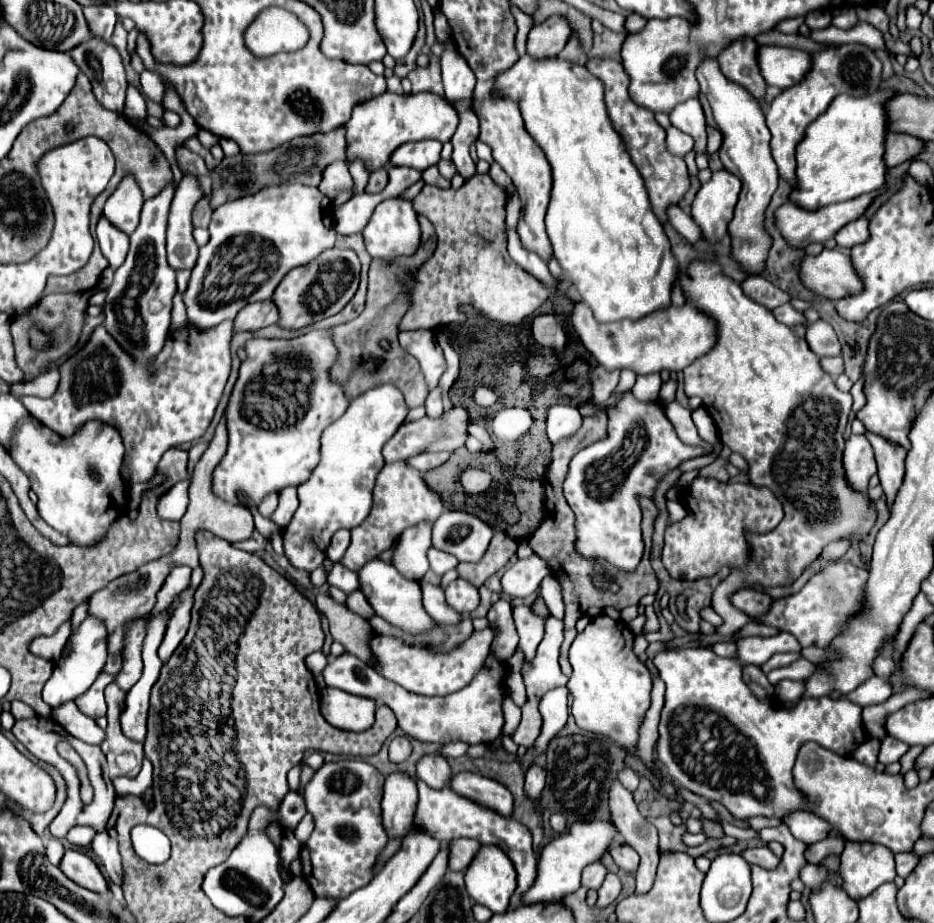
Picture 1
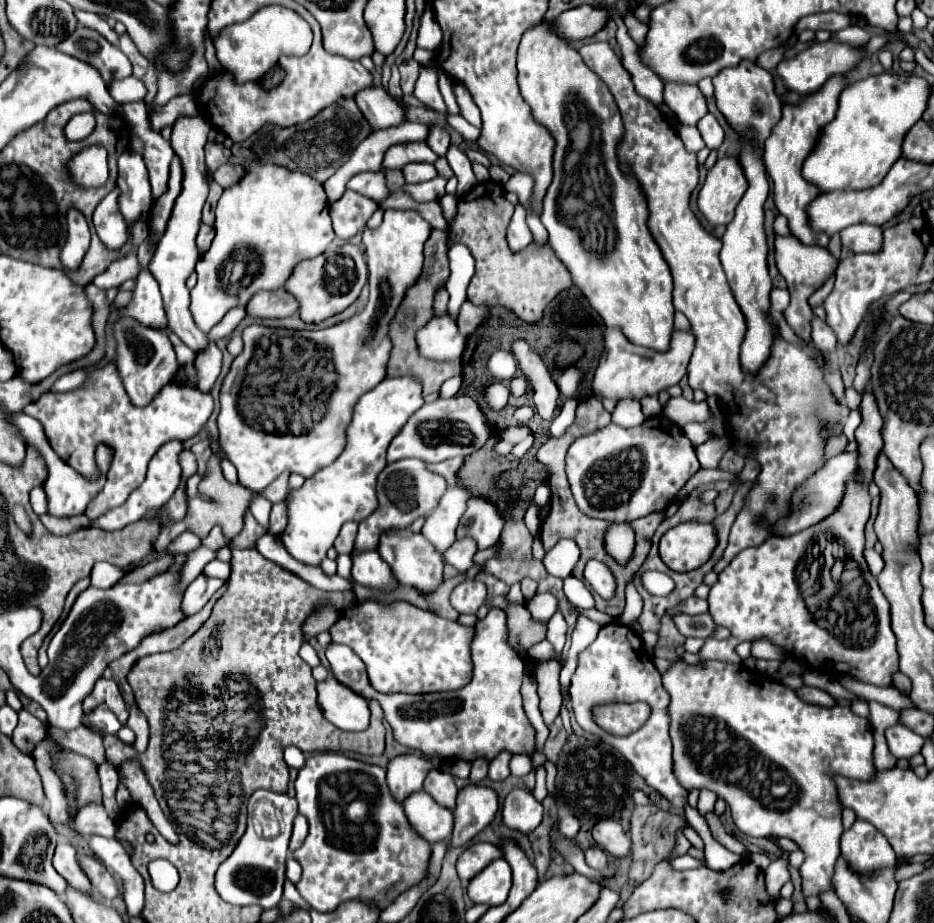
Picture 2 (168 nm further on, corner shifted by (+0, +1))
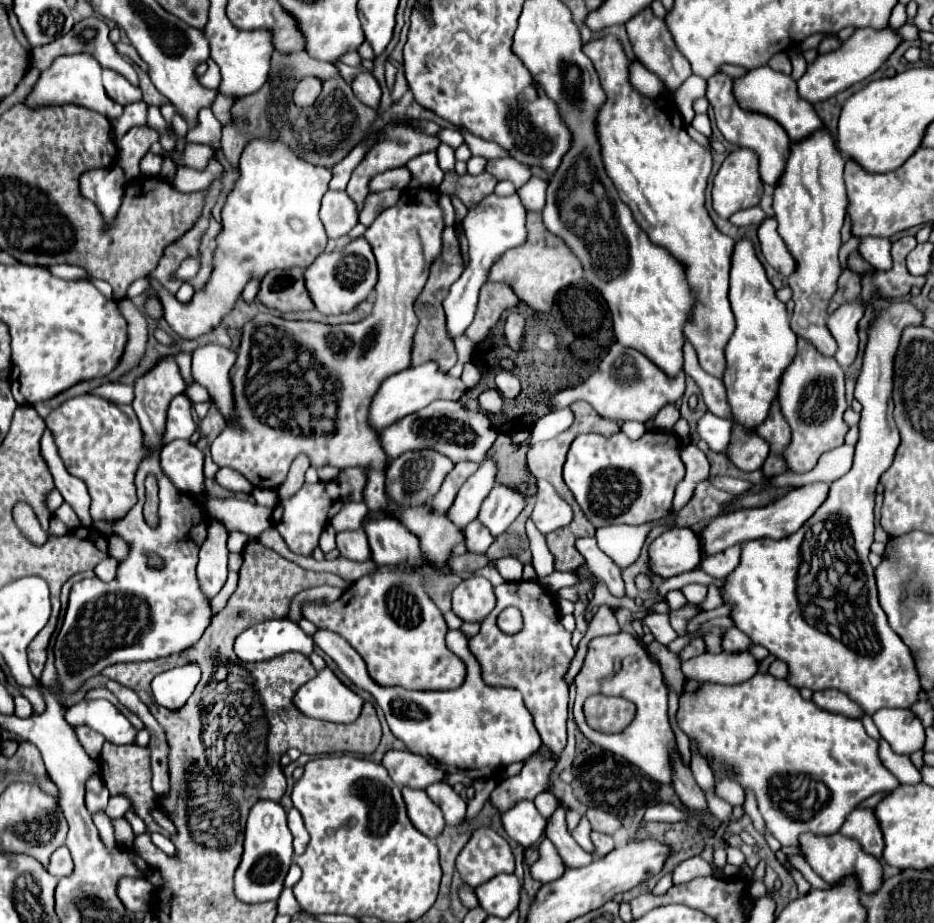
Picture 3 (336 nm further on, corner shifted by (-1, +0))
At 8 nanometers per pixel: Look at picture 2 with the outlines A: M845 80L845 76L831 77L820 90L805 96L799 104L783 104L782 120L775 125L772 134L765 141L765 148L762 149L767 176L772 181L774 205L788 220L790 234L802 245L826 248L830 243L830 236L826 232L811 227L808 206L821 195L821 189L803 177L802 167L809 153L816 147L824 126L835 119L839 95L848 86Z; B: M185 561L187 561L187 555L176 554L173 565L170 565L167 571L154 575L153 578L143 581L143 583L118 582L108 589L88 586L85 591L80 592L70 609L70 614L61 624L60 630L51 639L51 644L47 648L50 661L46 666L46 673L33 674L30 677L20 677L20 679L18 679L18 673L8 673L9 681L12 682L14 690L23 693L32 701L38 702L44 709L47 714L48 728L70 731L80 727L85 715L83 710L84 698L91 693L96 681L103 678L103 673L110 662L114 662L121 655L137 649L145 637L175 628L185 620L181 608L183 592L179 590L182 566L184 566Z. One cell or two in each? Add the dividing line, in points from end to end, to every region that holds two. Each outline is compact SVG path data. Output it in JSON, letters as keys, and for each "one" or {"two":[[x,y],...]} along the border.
{"A":"one","B":"one"}

